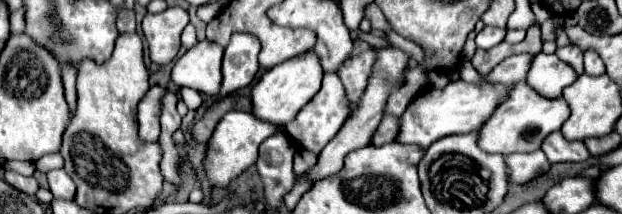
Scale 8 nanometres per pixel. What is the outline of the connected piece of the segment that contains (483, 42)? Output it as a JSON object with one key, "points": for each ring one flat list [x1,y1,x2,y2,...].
{"points":[[484,27,478,35,476,35,476,45,480,49,490,49,498,43,502,43,506,35,506,29,500,29,500,27]]}

